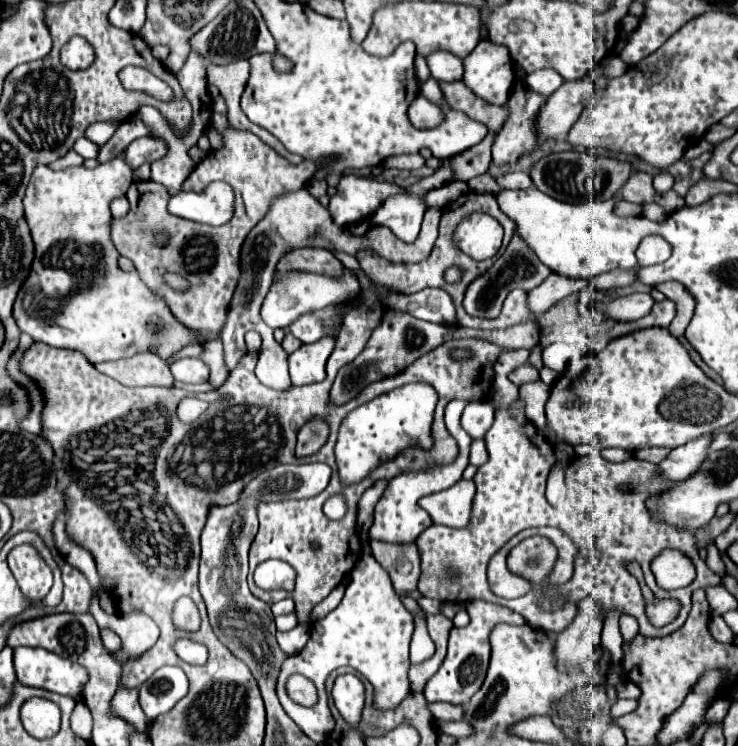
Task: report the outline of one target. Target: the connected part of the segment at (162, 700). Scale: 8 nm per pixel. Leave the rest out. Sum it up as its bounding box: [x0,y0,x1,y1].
[140,667,188,721]

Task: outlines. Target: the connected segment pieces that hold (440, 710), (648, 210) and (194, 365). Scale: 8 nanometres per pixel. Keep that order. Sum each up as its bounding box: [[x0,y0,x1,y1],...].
[[430,703,464,721],[644,203,668,223],[170,359,210,383]]

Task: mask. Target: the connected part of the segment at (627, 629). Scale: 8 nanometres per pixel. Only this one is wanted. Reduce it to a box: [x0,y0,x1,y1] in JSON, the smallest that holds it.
[620,617,638,643]

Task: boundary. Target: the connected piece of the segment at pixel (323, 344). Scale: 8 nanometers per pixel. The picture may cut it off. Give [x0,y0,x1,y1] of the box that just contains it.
[288,337,336,385]

